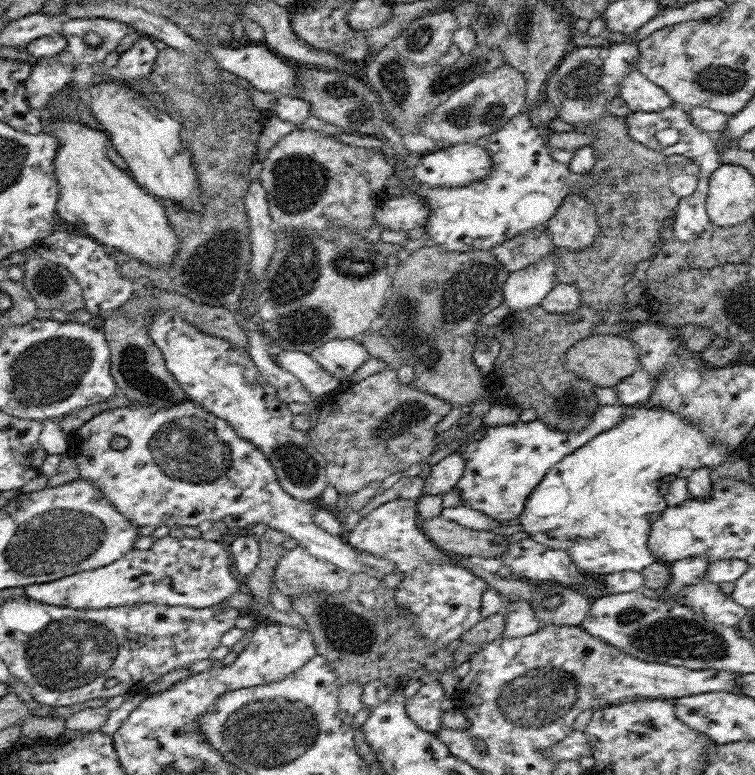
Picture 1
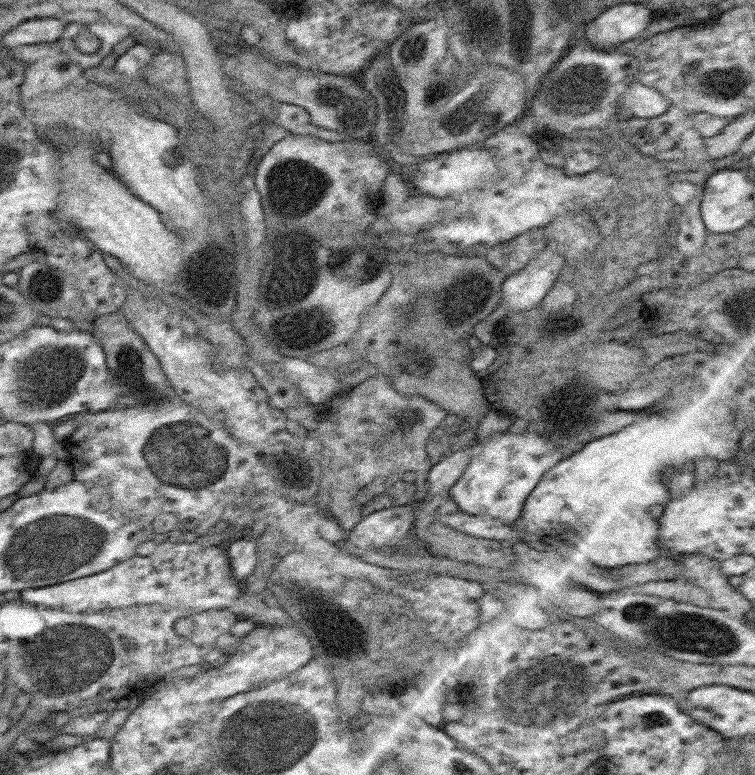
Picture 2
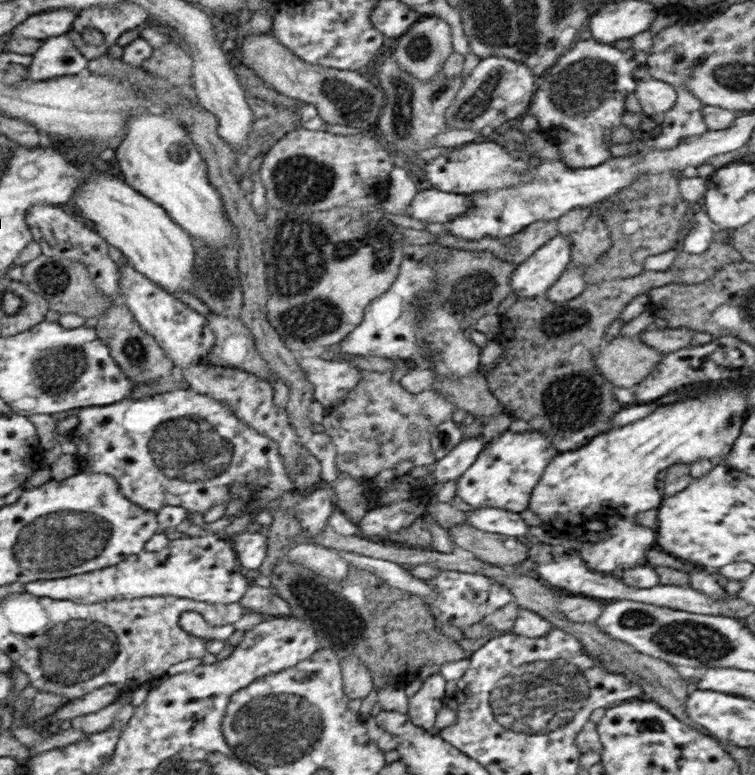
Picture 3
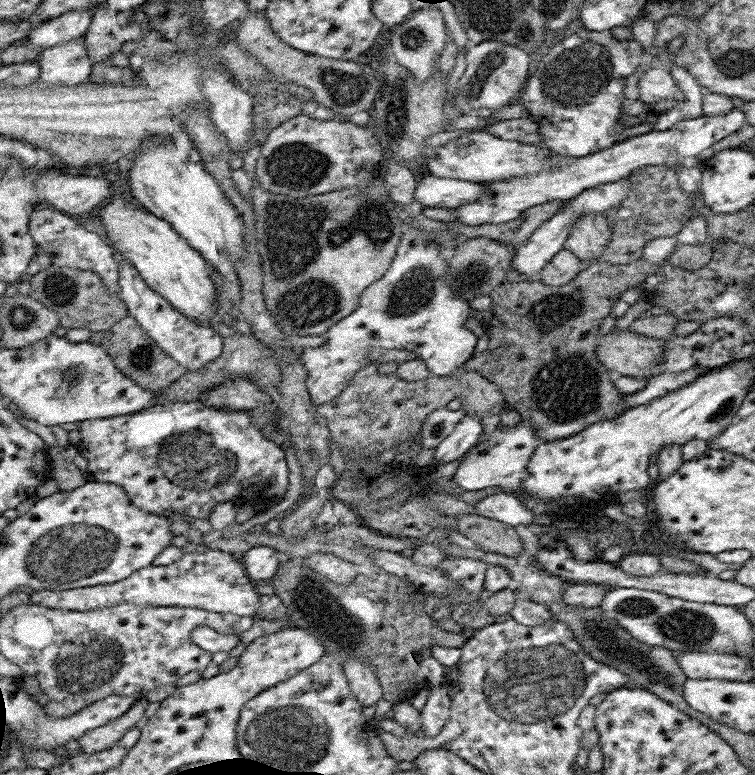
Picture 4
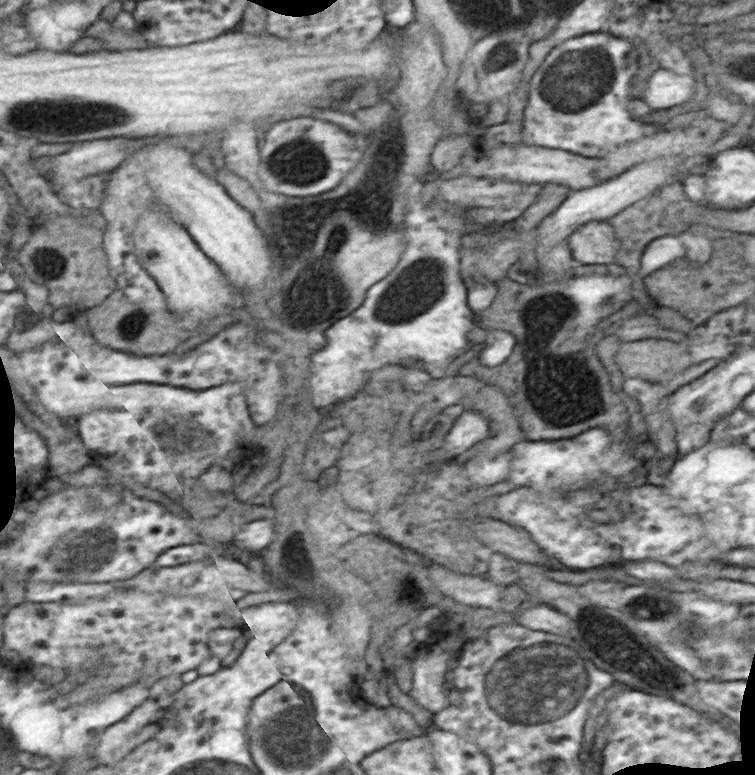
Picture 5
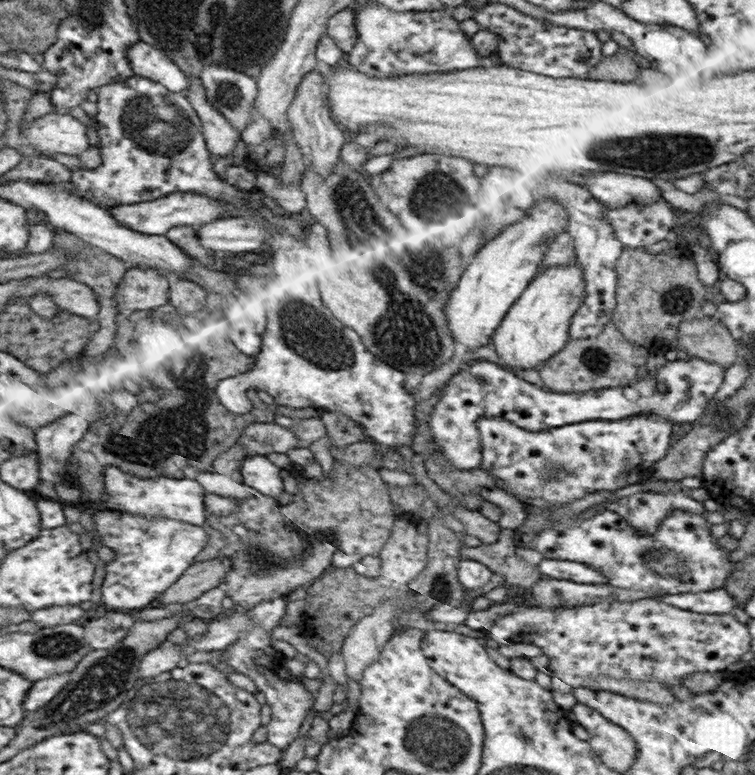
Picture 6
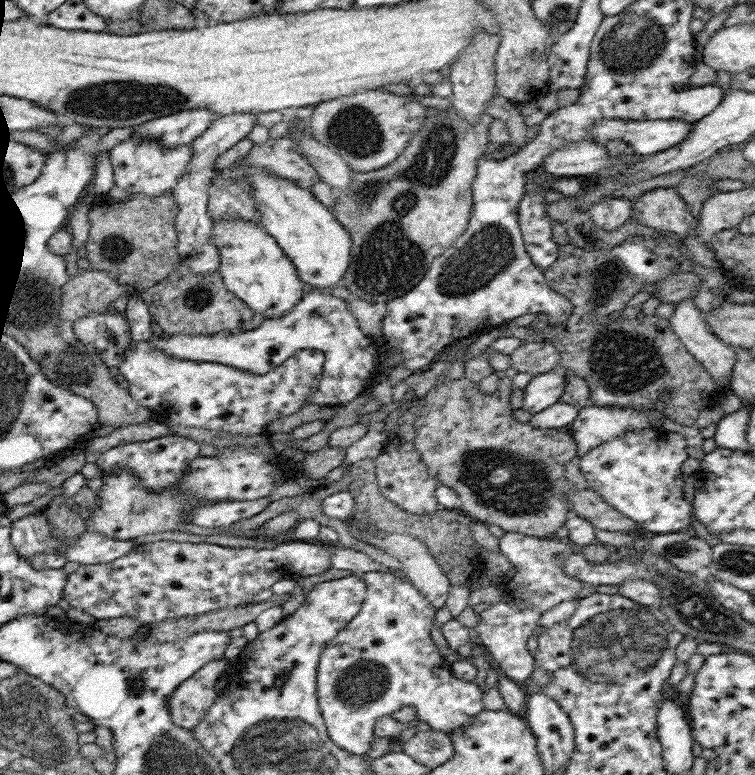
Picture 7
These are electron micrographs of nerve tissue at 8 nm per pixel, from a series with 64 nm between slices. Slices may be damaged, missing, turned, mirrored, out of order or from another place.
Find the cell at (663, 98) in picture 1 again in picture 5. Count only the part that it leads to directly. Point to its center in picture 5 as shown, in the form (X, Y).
(664, 89)

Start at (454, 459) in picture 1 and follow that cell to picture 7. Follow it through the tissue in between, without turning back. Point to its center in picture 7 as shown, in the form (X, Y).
(543, 391)

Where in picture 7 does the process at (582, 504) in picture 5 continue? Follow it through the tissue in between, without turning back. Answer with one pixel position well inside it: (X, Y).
(638, 474)

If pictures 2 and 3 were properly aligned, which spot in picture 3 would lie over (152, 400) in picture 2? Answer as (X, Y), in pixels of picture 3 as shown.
(157, 394)

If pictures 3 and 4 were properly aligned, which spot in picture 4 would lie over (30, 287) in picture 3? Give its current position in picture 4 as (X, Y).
(36, 300)

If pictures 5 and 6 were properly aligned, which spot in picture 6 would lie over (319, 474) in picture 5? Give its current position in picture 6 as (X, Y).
(415, 518)

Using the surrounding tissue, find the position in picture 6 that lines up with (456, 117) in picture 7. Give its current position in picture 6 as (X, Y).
(336, 185)

